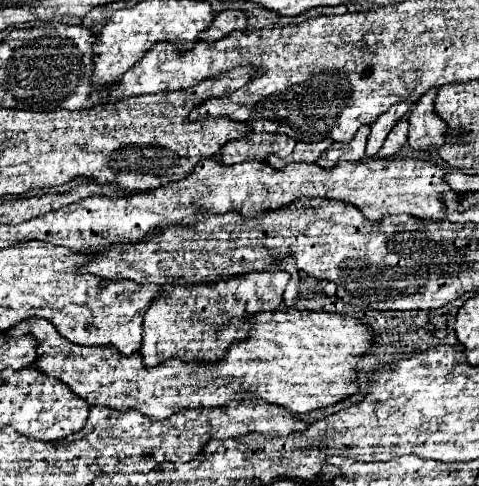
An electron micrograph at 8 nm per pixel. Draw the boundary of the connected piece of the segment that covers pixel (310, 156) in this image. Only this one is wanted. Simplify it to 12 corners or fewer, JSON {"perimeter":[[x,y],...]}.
{"perimeter":[[331,141],[295,145],[287,161],[315,163]]}

